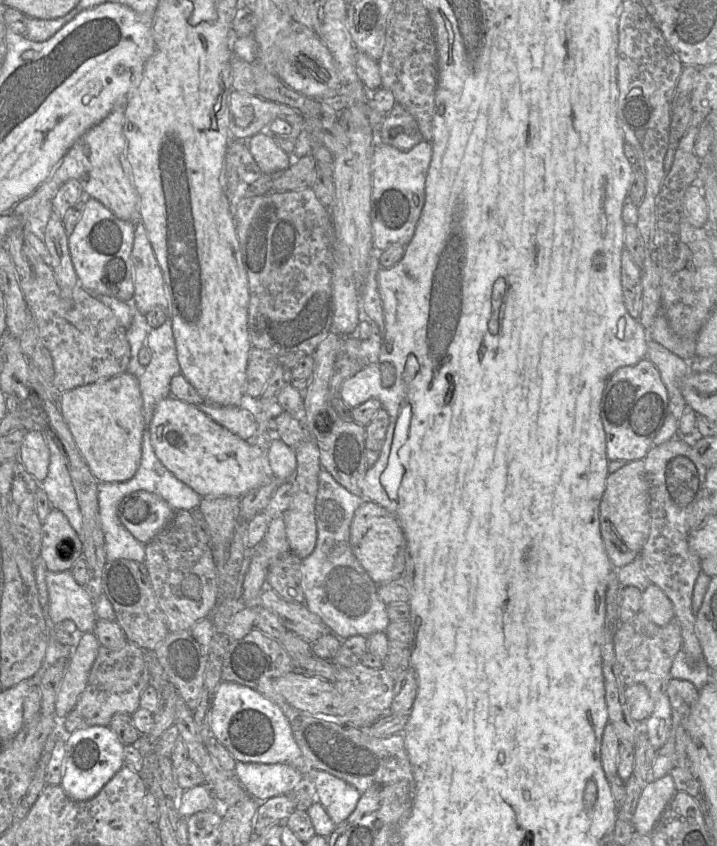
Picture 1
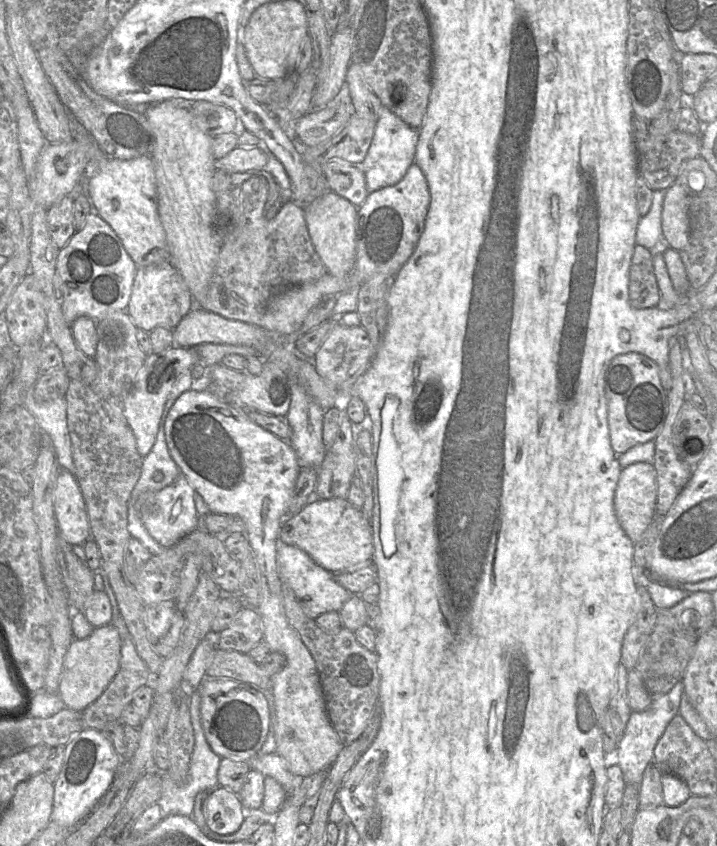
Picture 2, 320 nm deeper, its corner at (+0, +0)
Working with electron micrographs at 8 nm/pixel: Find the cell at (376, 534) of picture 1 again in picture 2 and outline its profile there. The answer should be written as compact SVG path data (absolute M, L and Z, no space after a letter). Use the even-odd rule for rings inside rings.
M312 498L300 512L284 519L278 538L301 549L333 574L359 570L364 565L357 564L371 563L374 554L371 523L347 498Z

